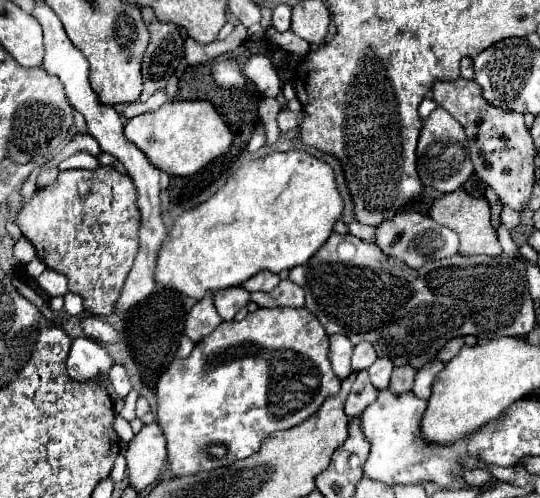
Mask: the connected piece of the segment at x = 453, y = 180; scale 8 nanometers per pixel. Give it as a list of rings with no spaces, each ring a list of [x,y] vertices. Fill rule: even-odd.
[[[436,108],[428,120],[424,120],[424,132],[418,140],[418,174],[424,186],[432,186],[442,194],[450,194],[458,190],[474,172],[474,164],[470,158],[470,148],[464,140],[464,128],[458,120],[454,120],[444,108]]]

